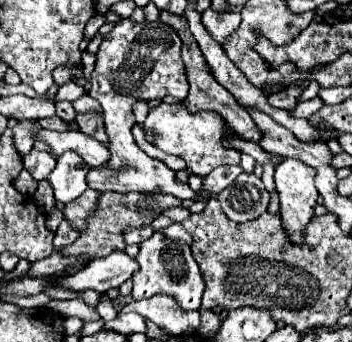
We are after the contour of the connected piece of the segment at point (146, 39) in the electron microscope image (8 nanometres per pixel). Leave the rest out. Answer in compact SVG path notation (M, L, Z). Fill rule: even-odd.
M123 18L103 38L103 120L107 126L129 124L129 104L135 100L157 98L171 94L179 100L187 96L189 82L181 60L181 38L173 28L157 22L137 24L131 18Z

